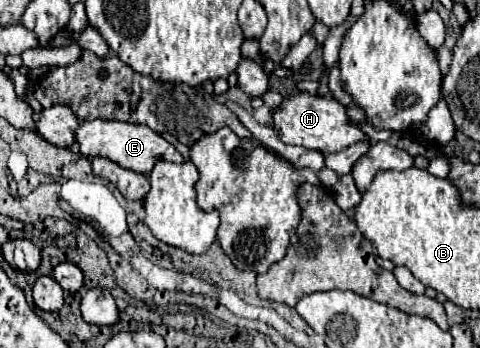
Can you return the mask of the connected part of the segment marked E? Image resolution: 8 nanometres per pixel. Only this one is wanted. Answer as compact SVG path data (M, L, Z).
M94 119L94 121L82 121L76 129L76 143L80 147L80 153L84 157L106 157L118 165L122 165L124 169L132 169L136 173L144 173L148 175L150 169L154 167L154 163L158 159L166 159L166 161L182 161L184 157L174 149L174 145L170 145L168 141L164 141L156 131L152 131L146 125L134 125L134 123L124 123L124 121L106 121L106 119Z

